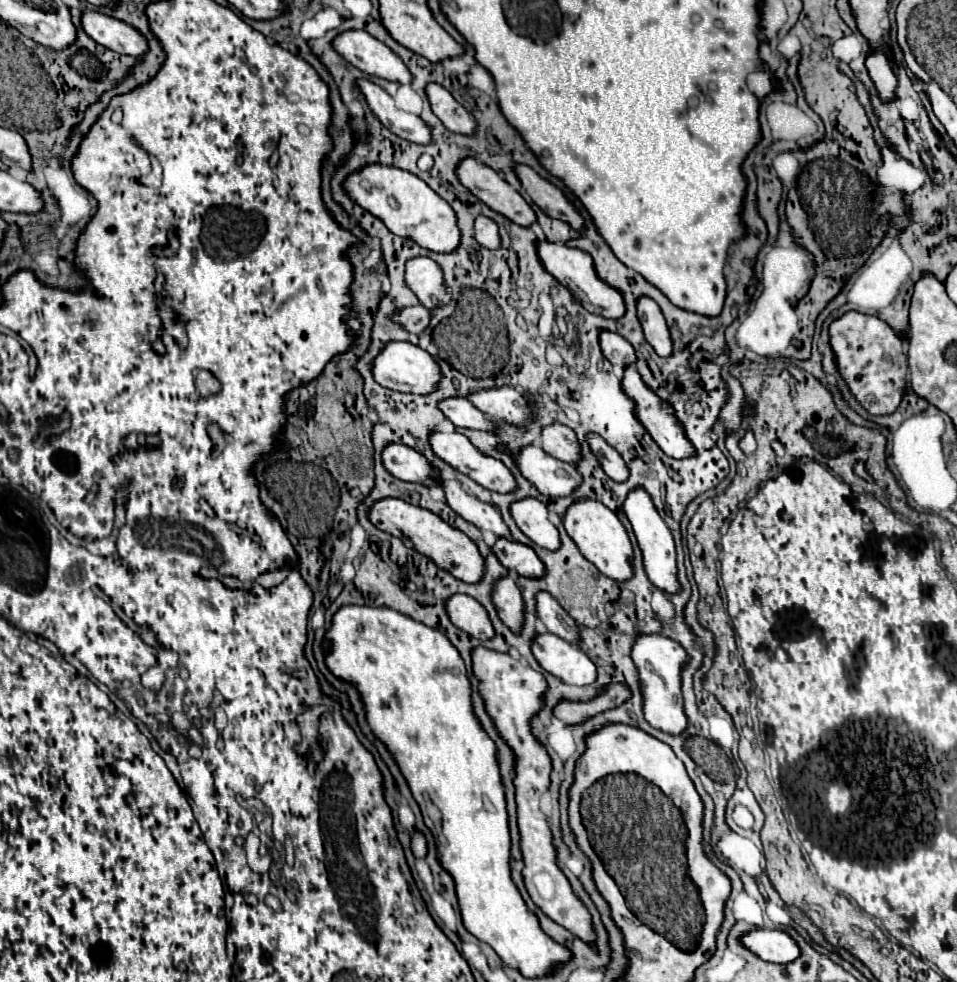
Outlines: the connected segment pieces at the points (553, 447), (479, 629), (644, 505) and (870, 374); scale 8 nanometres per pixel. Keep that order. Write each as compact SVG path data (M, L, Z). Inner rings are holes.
M548 424L540 430L542 438L542 450L554 458L560 458L564 462L578 462L578 442L574 432L564 424Z
M452 594L448 602L444 602L444 608L448 610L450 622L464 630L466 634L478 638L478 640L488 640L494 636L494 628L488 620L486 610L466 594Z
M636 486L632 488L624 502L622 502L622 508L624 508L624 514L626 518L630 520L632 524L632 530L634 530L634 536L638 540L638 546L642 550L642 560L644 560L644 572L648 576L648 580L660 588L660 590L666 590L666 592L678 592L680 586L678 586L678 580L676 580L676 550L674 550L674 540L672 540L672 534L666 526L666 522L660 518L660 514L656 512L654 504L652 504L652 498L650 494L642 488L642 486Z
M850 310L832 322L828 332L838 372L848 384L852 396L862 404L866 412L874 416L892 414L898 408L904 390L908 388L908 362L904 342L896 330L878 316Z

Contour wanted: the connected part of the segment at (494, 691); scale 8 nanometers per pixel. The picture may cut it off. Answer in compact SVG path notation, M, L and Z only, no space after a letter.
M484 646L472 648L472 672L478 680L478 692L484 700L484 708L492 718L498 734L506 740L514 754L514 788L516 788L516 810L518 810L518 832L520 832L520 852L524 860L522 878L532 902L554 922L568 928L582 940L594 940L590 928L590 914L584 904L574 896L570 882L556 864L552 834L546 816L538 810L540 796L548 790L550 758L544 746L530 734L530 718L542 706L542 692L546 690L546 680L540 672L532 670L530 664L514 654L496 652Z

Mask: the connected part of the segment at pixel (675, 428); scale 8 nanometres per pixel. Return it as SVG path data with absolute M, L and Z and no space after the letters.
M628 366L628 370L624 370L624 376L622 376L622 390L628 394L628 398L632 398L634 402L634 414L638 418L638 422L648 430L648 434L652 436L652 440L672 458L686 458L690 454L694 454L694 448L690 444L690 440L684 436L684 430L682 426L676 422L674 418L674 412L672 408L666 404L662 406L662 400L642 382L640 374L636 372L634 366Z

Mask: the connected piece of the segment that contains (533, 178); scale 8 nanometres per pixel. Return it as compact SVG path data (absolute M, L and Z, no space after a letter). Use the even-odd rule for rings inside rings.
M524 164L516 166L516 176L526 188L528 196L540 206L542 212L546 212L550 218L568 222L576 230L582 230L584 224L580 214L574 210L574 206L566 200L566 196L554 184L550 184L548 180L538 176L530 166L524 166Z

